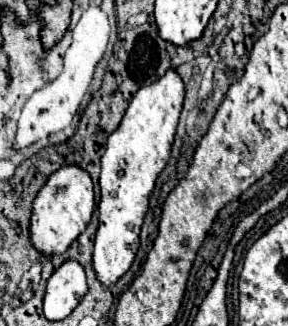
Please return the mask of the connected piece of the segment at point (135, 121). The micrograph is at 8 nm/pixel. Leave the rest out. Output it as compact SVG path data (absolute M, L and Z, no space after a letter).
M170 68L160 80L136 92L120 126L108 136L100 174L100 226L92 254L94 270L102 284L116 284L136 258L138 236L148 210L150 192L170 158L184 96L186 90L182 78L174 68Z

